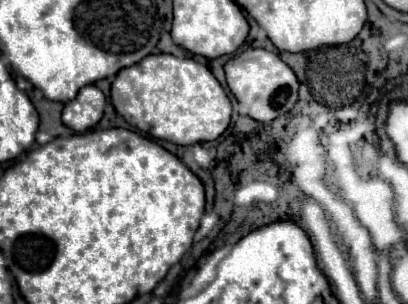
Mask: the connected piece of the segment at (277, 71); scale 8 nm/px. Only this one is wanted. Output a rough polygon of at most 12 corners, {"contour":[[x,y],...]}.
{"contour":[[248,48],[224,64],[246,114],[272,122],[298,100],[296,74]]}

